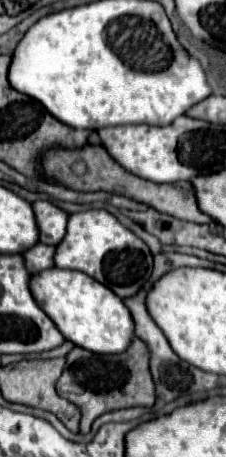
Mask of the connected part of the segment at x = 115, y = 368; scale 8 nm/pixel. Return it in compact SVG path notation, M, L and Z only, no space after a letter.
M134 338L130 348L118 356L98 356L84 348L74 348L66 356L66 370L60 376L56 390L62 398L74 402L82 410L82 434L88 434L92 422L106 412L134 406L152 408L156 402L156 386L150 376L150 350L140 338Z

